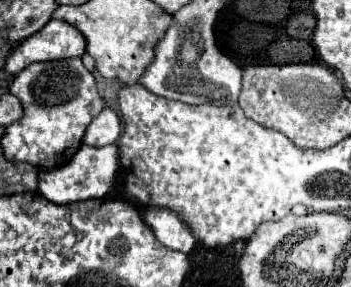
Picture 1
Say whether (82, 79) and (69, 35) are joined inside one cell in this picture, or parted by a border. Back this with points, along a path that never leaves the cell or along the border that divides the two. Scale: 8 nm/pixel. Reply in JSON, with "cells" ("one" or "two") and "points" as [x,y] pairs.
{"cells":"two","points":[[15,76],[29,66],[29,64],[34,64],[35,62],[50,62],[64,60],[65,58],[81,57]]}

